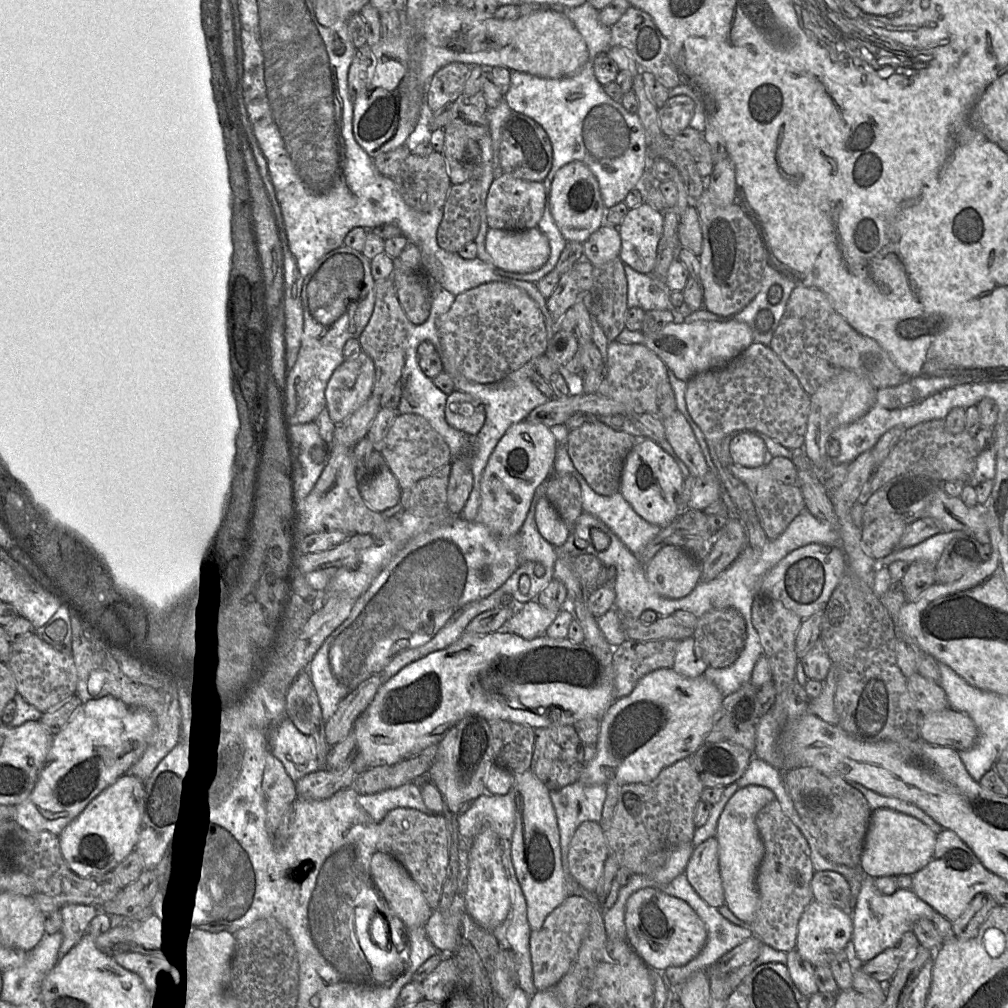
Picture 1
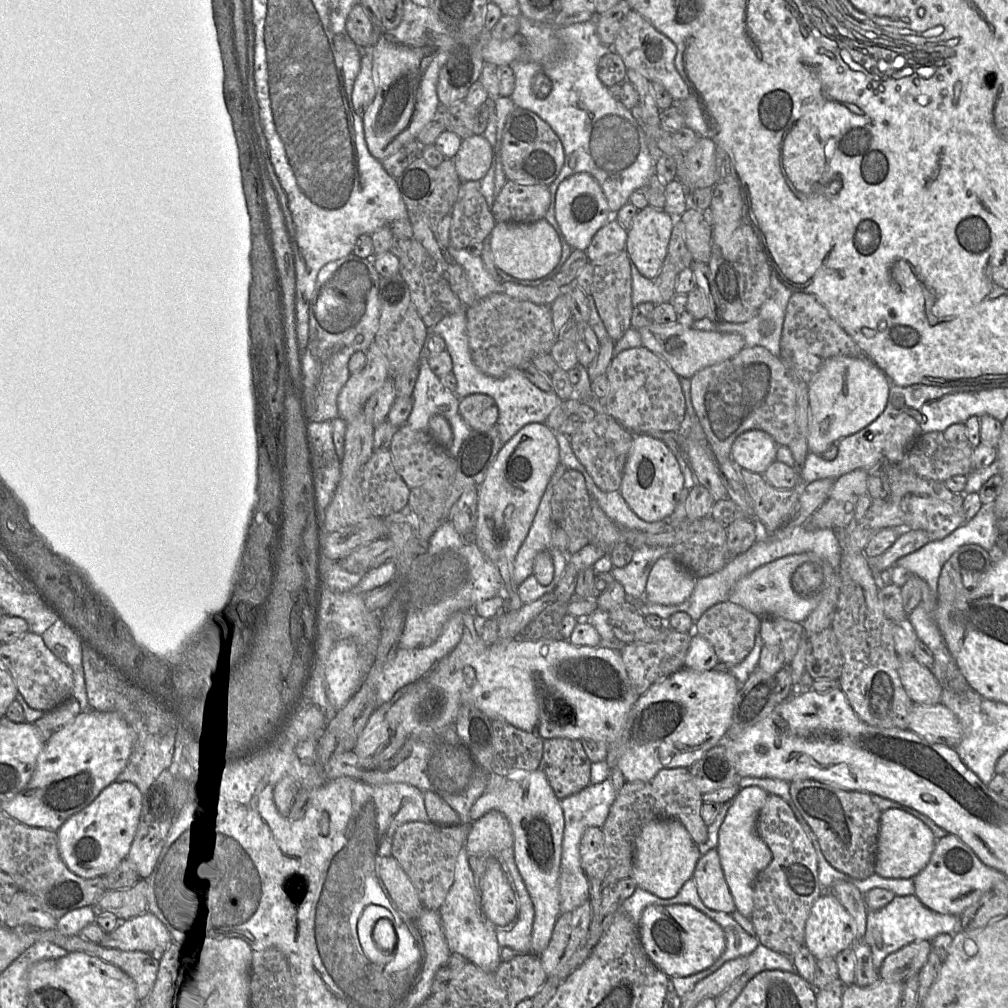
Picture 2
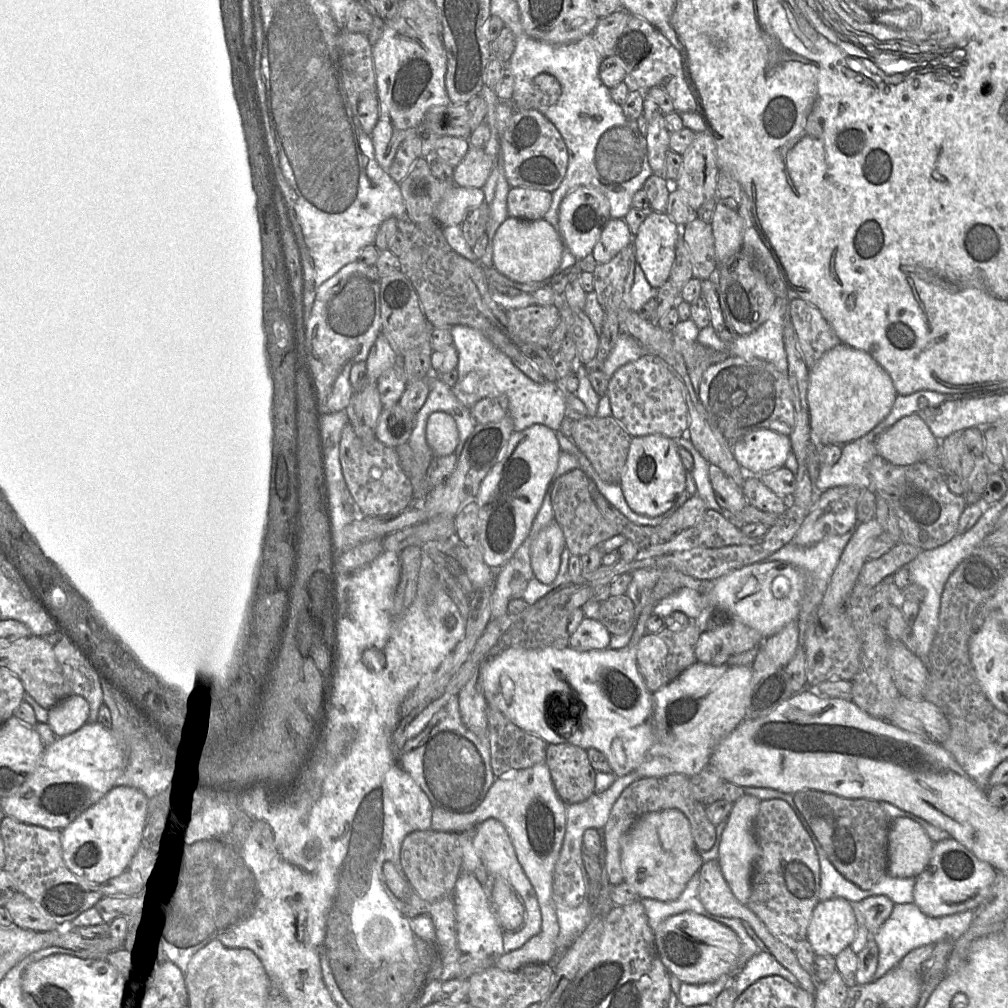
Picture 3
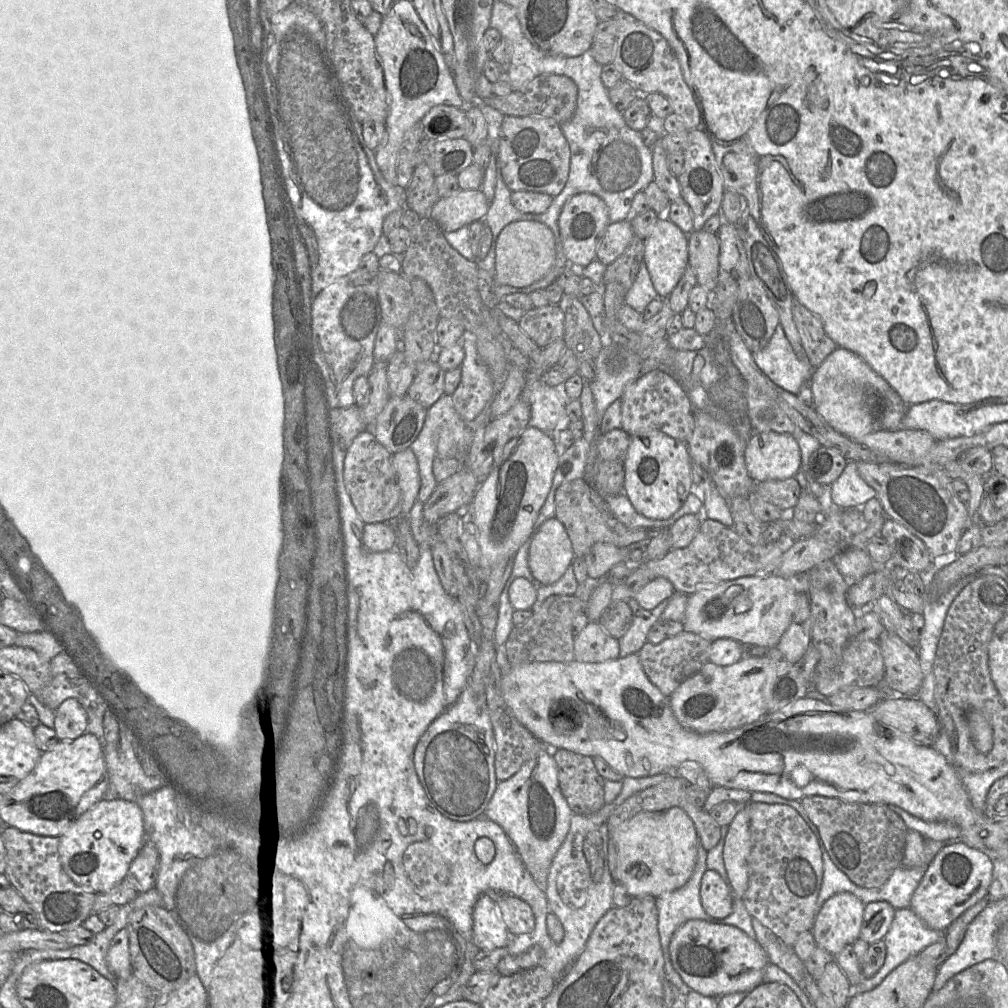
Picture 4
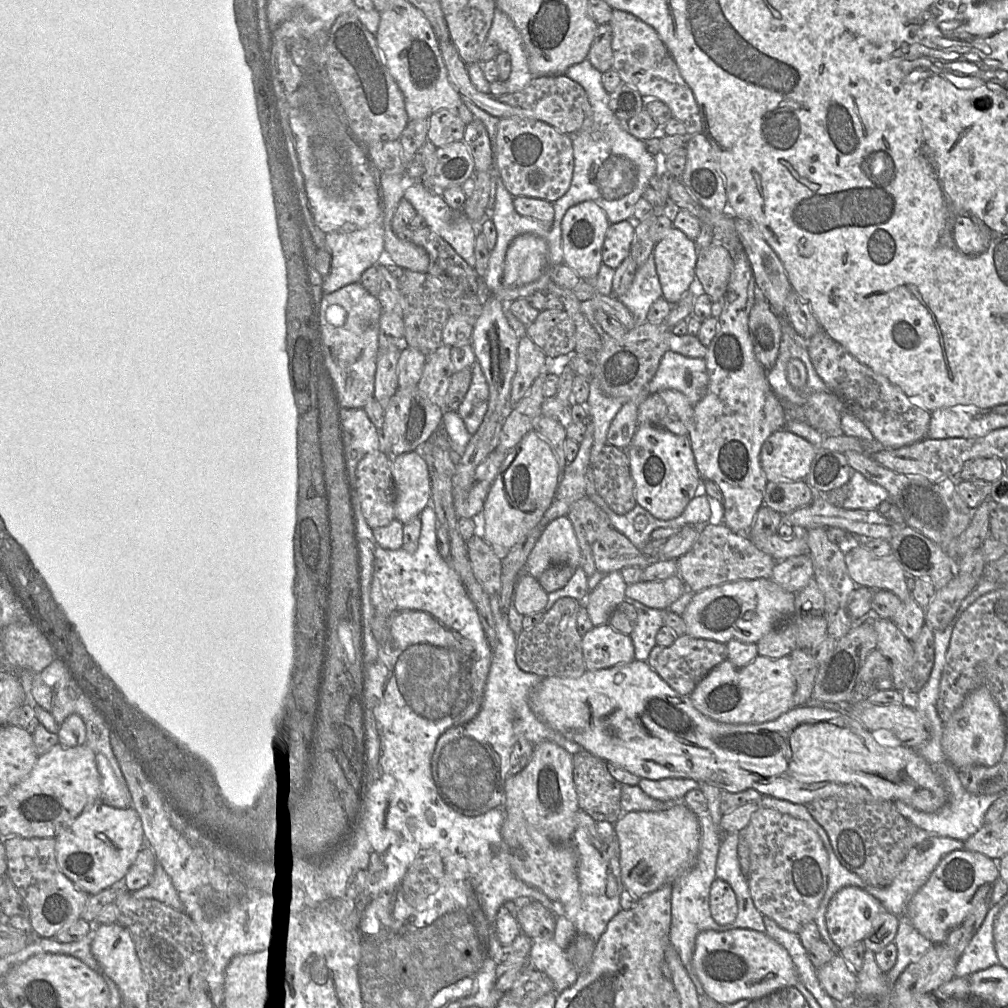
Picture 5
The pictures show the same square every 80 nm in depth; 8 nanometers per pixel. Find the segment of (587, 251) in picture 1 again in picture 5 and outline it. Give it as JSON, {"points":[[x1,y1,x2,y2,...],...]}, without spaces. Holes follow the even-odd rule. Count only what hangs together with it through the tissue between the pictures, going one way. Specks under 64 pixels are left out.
{"points":[[625,220,609,224,602,248,602,261,612,269,617,269,630,255,635,234,635,221]]}

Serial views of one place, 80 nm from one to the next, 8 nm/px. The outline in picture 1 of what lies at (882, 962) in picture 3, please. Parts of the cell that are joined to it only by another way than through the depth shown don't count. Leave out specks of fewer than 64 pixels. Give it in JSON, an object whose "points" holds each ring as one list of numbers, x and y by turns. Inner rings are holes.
{"points":[[865,875,851,912,853,921,852,941,857,960,862,963,895,946,906,932,920,919,931,920,937,912,922,901,912,889,898,888,893,894,884,895,875,886,875,878]]}

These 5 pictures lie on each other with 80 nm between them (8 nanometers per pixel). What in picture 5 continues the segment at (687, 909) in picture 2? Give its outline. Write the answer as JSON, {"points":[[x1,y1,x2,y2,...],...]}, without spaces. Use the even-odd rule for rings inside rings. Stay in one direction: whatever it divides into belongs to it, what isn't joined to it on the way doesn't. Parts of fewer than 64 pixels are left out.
{"points":[[742,928,700,932,695,941,692,968,701,982,703,993,720,1005,741,999,759,999,781,988,801,983,784,946,766,932]]}

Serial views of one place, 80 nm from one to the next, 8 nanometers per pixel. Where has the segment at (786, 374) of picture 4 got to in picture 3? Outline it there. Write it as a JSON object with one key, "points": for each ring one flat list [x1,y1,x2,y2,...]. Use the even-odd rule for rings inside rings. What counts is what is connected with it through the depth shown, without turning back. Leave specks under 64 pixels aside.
{"points":[[776,298,768,319,752,333,737,336,728,348,729,355,760,358,773,364,781,373,788,374,783,328,789,302]]}

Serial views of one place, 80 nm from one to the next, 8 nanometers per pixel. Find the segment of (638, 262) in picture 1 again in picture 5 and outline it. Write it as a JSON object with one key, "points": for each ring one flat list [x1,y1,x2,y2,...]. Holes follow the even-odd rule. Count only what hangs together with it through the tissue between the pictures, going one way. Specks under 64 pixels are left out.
{"points":[[673,226,667,235,655,244,652,255,662,288,662,298,671,305,675,305,696,278,698,248,695,241,689,239,682,231]]}

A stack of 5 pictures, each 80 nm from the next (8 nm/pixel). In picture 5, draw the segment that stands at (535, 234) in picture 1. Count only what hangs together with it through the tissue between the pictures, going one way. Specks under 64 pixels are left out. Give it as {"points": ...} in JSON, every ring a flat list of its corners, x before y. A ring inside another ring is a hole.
{"points":[[531,233,516,237,506,252,502,285,516,287,537,279,547,264,547,256,543,238]]}

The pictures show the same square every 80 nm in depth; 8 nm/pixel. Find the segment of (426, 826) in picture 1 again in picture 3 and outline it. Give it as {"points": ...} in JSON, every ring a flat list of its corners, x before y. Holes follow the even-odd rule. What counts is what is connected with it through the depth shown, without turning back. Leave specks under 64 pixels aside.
{"points":[[475,829,463,832,423,830,411,832,404,838,400,850,401,869,421,899,436,902,452,894,461,873,463,848,474,835]]}

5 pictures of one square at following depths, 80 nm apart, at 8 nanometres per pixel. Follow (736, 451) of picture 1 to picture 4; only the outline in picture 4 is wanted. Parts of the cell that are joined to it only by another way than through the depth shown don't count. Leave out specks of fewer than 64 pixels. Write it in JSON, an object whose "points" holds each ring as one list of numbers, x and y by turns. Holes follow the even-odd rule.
{"points":[[754,432,745,449,747,471,755,482,795,477,801,469,801,451,794,435]]}

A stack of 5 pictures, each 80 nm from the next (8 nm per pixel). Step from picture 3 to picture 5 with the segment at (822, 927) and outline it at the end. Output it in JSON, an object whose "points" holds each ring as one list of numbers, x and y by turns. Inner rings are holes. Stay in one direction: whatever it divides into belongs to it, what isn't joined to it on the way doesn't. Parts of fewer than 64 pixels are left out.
{"points":[[848,886,839,890,831,899,826,911,826,924,832,941,840,948,852,946,862,941,869,935,873,928,873,921,884,906,875,897,866,891]]}

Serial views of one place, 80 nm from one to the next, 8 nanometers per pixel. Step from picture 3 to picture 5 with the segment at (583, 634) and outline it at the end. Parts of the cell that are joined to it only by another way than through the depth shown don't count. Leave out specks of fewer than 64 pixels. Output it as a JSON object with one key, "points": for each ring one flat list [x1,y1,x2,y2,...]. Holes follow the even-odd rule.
{"points":[[609,624,594,626,582,636,582,652,585,666,590,671,636,659,631,637,616,631]]}

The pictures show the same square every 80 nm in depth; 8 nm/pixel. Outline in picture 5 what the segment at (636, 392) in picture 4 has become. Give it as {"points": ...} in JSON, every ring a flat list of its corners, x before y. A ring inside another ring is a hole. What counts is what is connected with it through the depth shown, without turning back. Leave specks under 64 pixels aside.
{"points":[[672,389,657,391,638,406,638,426,651,424,676,435,688,436,693,409,681,392]]}

